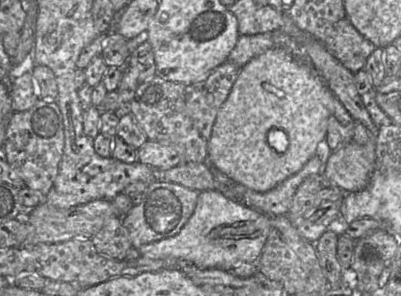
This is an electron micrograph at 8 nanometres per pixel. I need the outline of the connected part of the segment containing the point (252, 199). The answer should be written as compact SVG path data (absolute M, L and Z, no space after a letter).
M315 154L300 171L267 192L256 192L237 182L228 186L215 178L214 190L218 190L225 196L238 200L245 206L257 209L268 216L287 215L299 185L305 178L317 173L322 174L322 161Z

